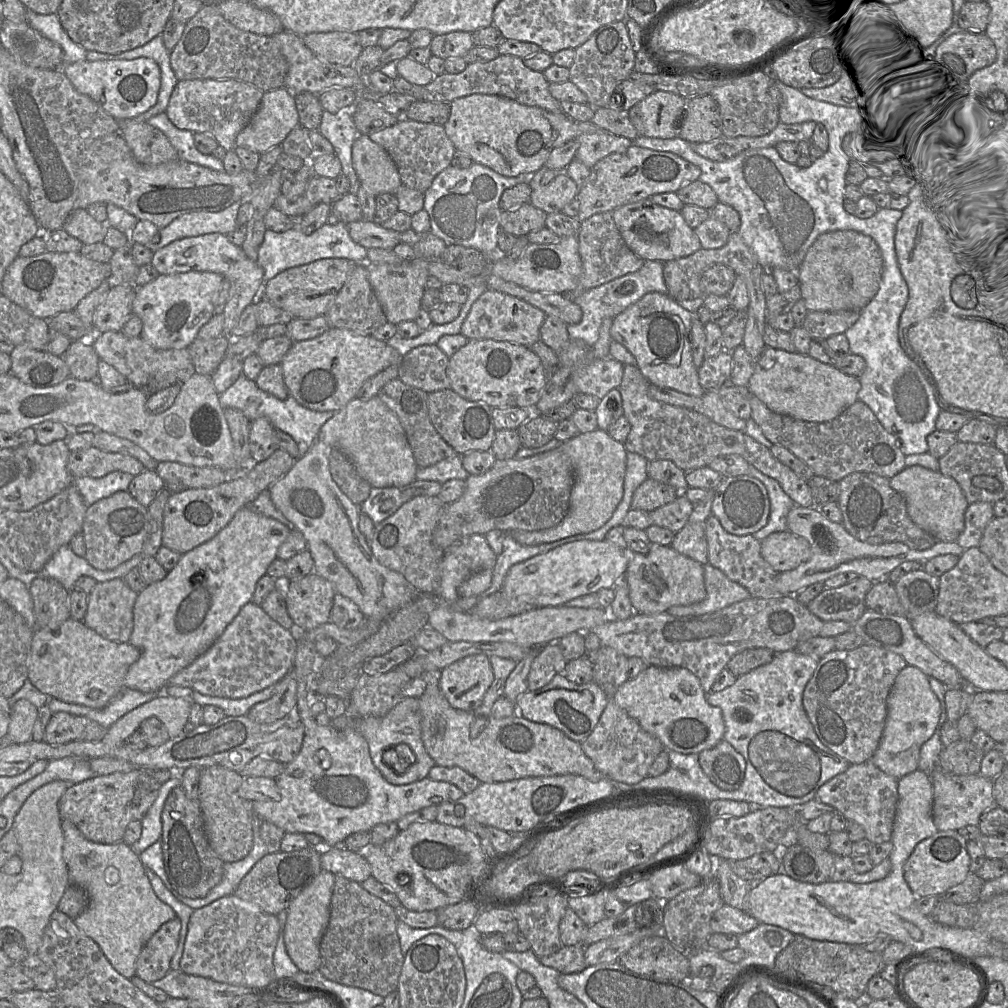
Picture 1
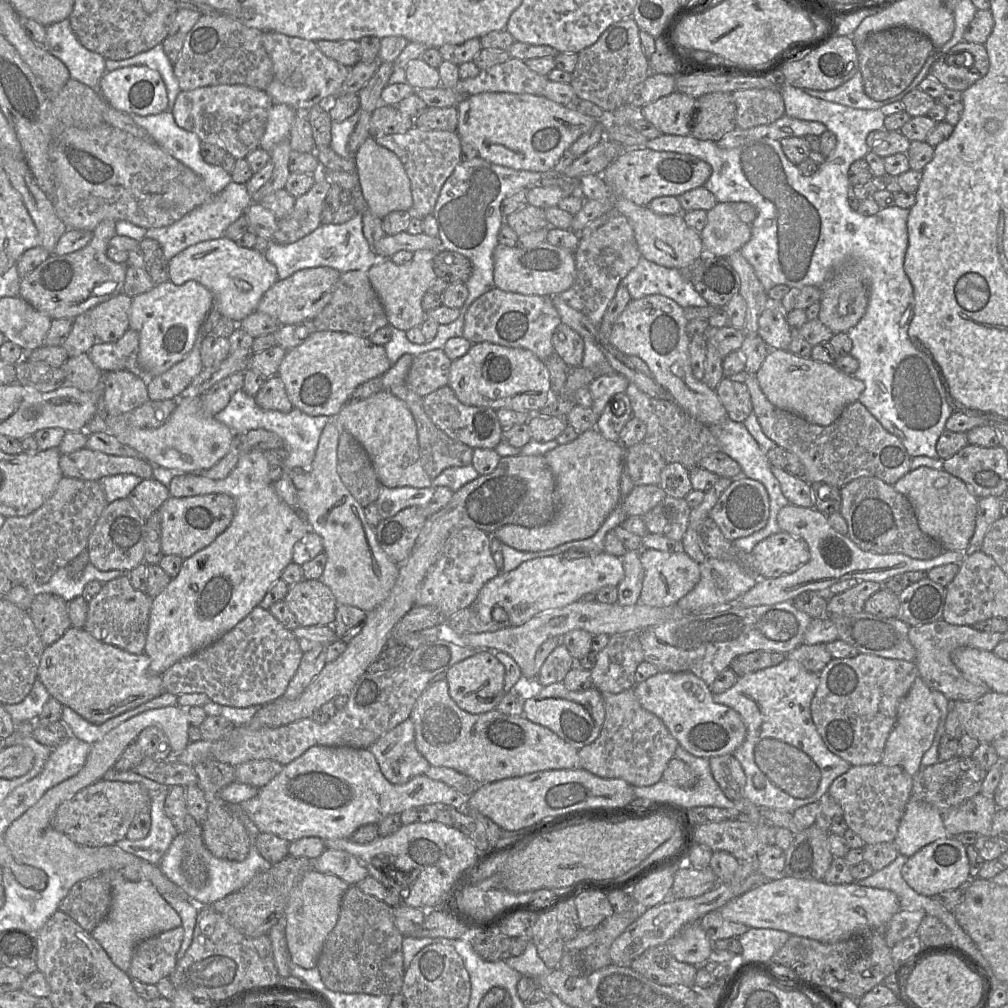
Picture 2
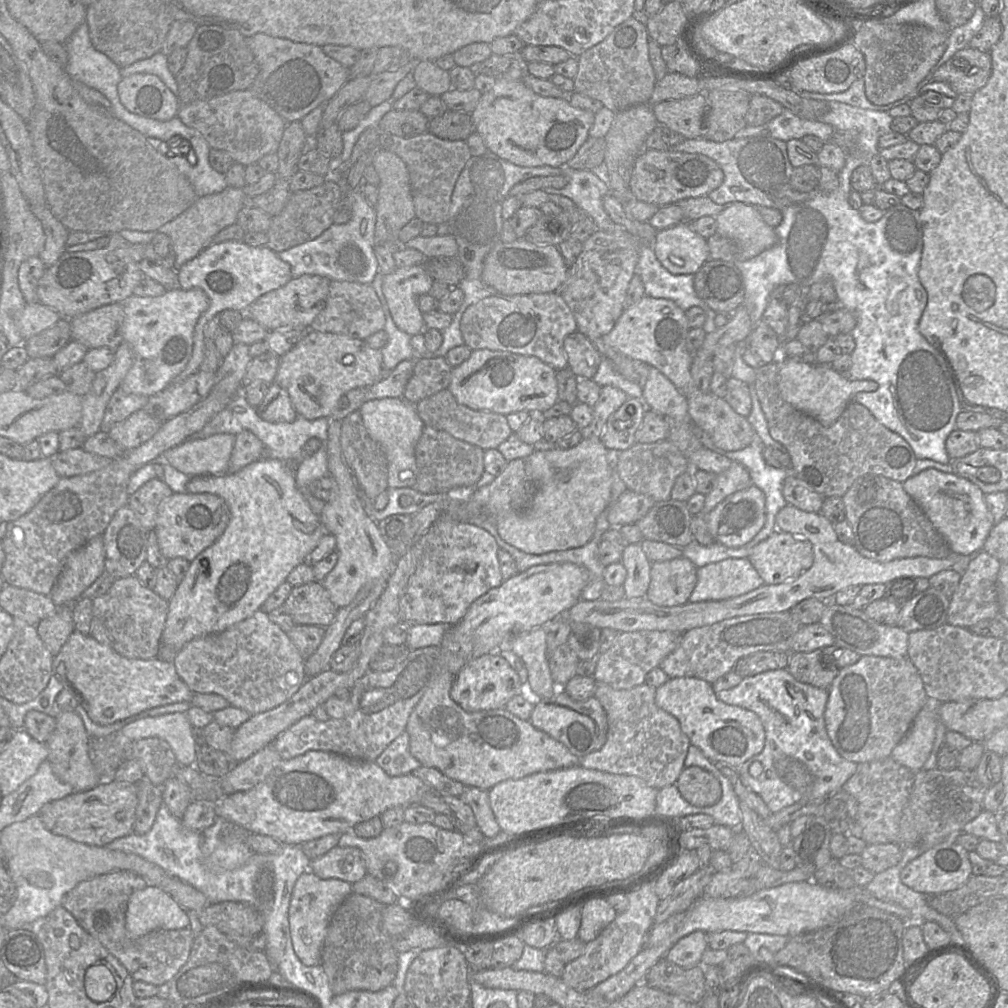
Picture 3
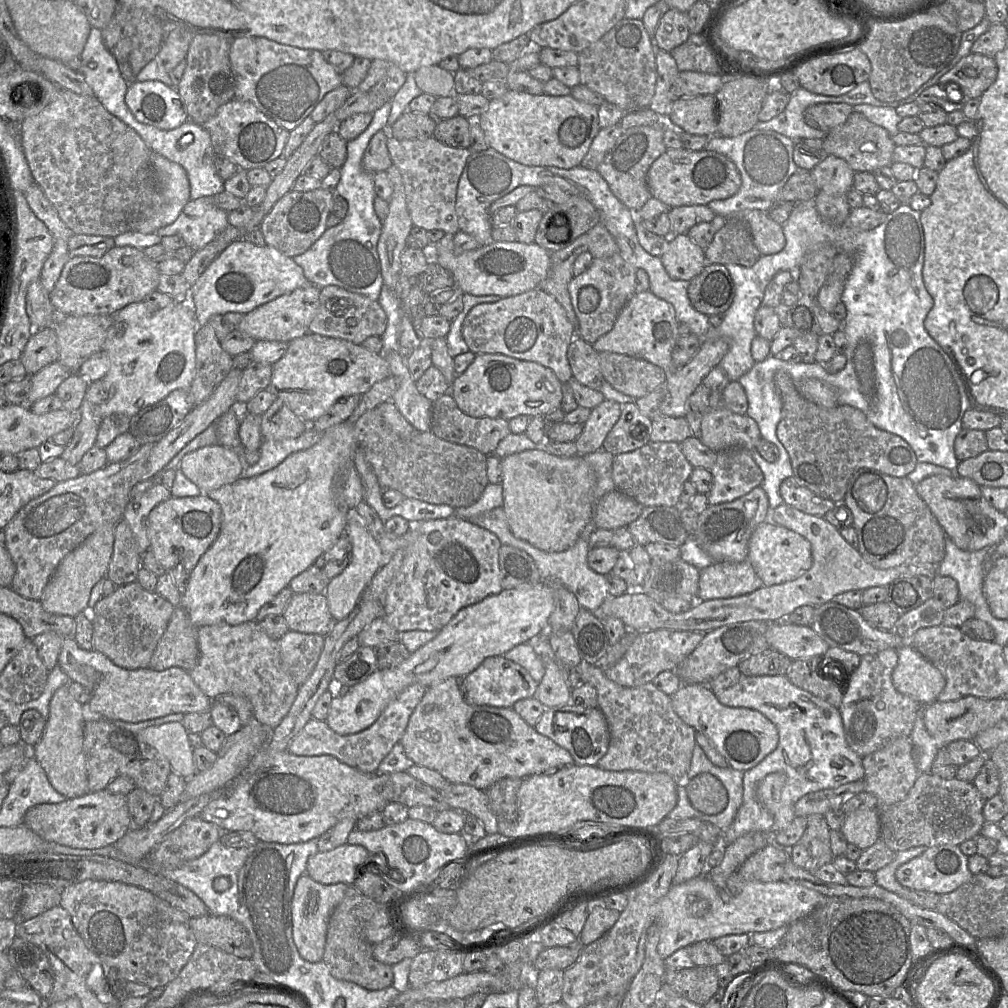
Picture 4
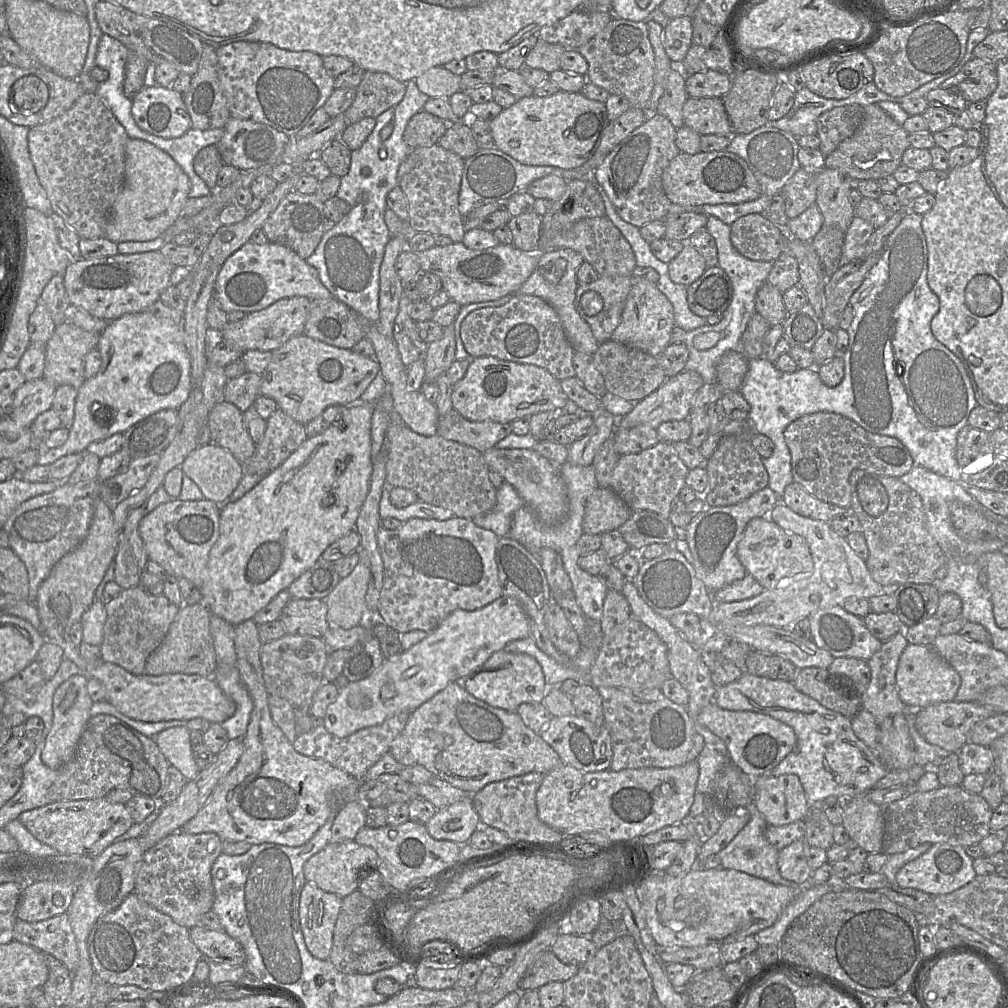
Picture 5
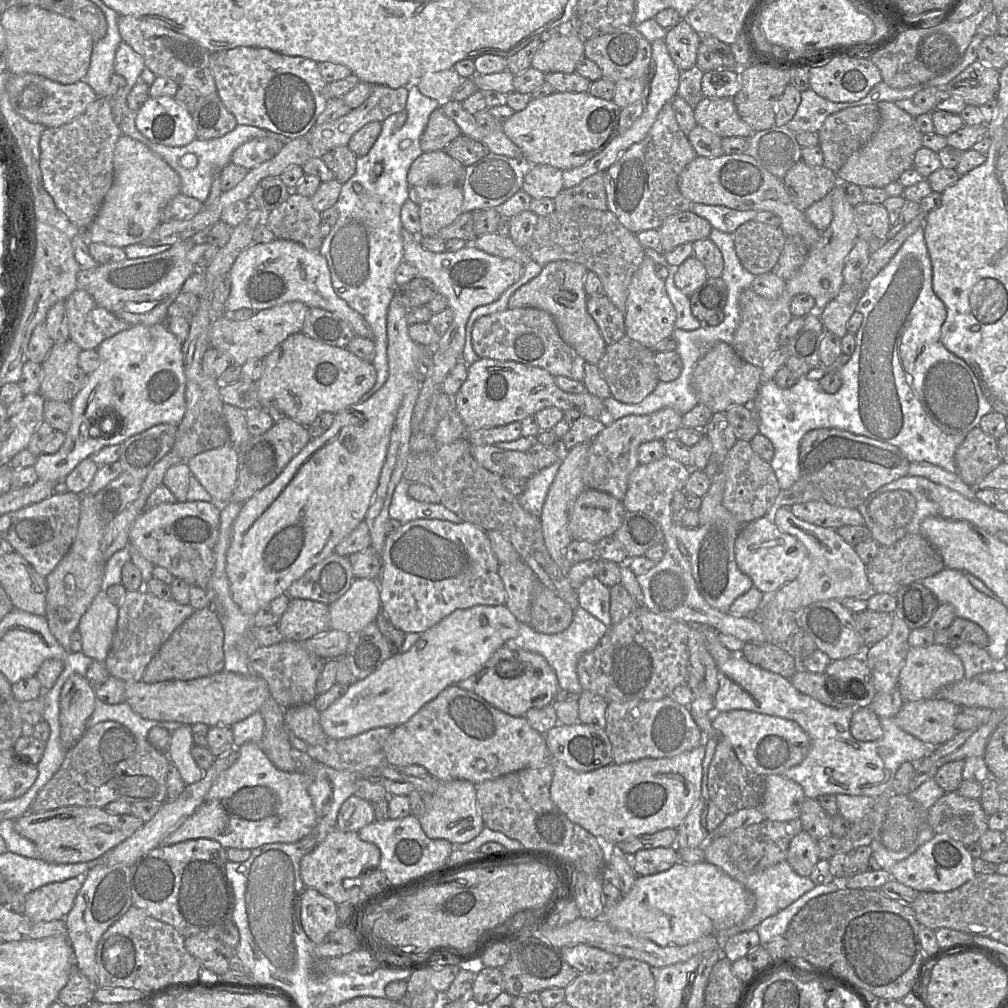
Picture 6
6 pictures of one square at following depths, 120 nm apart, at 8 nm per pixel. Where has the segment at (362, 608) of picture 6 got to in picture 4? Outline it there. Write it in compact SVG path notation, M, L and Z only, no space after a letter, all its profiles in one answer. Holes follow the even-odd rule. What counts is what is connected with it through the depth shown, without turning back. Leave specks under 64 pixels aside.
M355 508L348 510L347 519L344 534L347 535L351 543L350 561L340 574L329 580L324 591L329 611L335 621L346 618L354 610L372 577L387 558Z

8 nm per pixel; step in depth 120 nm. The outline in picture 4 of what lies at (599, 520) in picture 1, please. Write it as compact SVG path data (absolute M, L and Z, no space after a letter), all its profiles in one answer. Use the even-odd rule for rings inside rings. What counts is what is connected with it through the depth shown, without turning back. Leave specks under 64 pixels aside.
M543 447L501 458L503 509L512 534L545 552L563 552L572 547L590 519L594 520L596 475L582 455L564 458L548 453Z

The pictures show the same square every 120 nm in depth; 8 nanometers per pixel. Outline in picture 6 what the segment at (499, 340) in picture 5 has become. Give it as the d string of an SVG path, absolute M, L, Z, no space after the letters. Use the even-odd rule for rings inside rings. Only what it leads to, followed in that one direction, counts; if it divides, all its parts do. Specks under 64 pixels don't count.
M538 308L507 309L480 317L472 328L472 346L479 358L513 361L539 367L554 377L583 381L585 360L560 336L552 315Z

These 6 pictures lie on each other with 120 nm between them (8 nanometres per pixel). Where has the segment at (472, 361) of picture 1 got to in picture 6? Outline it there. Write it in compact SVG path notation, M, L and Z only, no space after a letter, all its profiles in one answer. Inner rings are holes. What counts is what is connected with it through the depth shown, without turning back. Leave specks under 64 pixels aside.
M481 358L468 366L468 376L453 397L454 408L467 430L495 428L520 422L542 409L556 407L562 411L577 410L593 419L607 419L602 399L588 393L562 391L555 377L546 370L513 361Z

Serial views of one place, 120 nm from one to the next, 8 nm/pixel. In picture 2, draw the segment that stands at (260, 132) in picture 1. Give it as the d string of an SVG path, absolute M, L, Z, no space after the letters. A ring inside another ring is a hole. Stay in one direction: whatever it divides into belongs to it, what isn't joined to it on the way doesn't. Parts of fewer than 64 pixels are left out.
M273 104L269 111L265 132L260 140L260 148L271 152L283 140L287 139L296 117L296 110L286 104Z

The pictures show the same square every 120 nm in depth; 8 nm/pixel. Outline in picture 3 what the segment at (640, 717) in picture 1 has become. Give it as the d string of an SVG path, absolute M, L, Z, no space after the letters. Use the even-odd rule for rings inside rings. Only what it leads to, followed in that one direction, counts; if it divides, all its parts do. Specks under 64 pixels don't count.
M694 677L669 679L656 688L655 703L659 708L674 716L679 721L683 733L689 738L690 744L699 748L708 759L716 764L736 768L759 754L764 748L765 730L757 714L739 706L721 702L717 699L711 684L702 679Z

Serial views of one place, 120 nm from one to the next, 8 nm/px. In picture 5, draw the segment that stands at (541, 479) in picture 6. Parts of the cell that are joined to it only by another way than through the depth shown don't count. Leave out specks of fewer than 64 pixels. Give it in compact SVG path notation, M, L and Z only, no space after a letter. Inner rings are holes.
M504 481L497 489L495 506L490 511L477 515L472 521L478 527L504 538L509 535L514 513L523 506L525 503L515 488Z

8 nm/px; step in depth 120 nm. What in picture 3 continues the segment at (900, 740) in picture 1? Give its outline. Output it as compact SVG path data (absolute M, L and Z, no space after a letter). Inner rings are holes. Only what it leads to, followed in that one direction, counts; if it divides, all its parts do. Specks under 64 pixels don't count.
M926 705L919 711L905 738L892 750L890 757L917 772L929 758L935 739L935 721Z

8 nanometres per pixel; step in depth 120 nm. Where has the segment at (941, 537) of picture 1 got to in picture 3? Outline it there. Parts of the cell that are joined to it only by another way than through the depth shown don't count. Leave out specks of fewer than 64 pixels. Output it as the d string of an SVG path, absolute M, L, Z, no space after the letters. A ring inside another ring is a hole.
M929 468L908 478L903 488L943 536L951 552L969 555L983 550L995 522L986 505L985 494L977 485L954 473Z

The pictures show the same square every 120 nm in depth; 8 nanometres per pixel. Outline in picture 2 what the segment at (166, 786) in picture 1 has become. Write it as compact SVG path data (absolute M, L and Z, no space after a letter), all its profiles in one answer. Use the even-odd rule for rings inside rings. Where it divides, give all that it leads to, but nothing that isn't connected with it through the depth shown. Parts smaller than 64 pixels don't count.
M165 787L151 794L151 827L148 835L140 840L131 841L125 838L115 843L123 851L146 860L153 865L159 865L163 855L178 835L176 828L164 811L168 788Z

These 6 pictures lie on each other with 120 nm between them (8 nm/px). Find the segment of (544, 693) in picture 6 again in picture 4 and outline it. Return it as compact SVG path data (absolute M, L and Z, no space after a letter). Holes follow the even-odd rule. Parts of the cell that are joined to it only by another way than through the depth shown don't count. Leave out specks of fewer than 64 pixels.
M503 655L487 657L471 673L456 679L465 702L480 706L512 708L516 701L534 697L538 687L538 683L525 668L504 658Z

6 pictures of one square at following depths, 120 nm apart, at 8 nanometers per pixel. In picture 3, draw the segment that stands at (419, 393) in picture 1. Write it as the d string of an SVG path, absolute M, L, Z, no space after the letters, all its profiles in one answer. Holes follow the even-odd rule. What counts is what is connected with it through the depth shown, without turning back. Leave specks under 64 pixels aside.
M425 425L415 448L416 483L412 488L425 494L445 493L455 487L474 487L484 474L484 450Z

